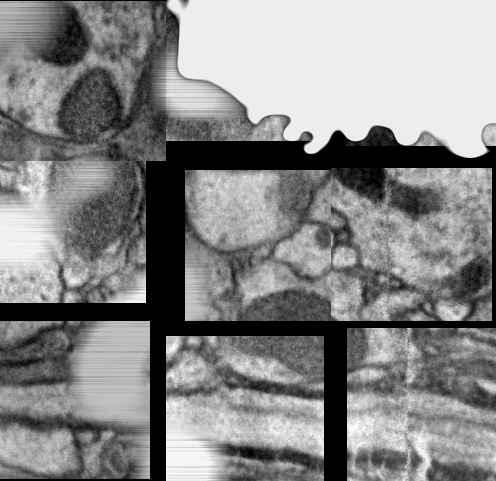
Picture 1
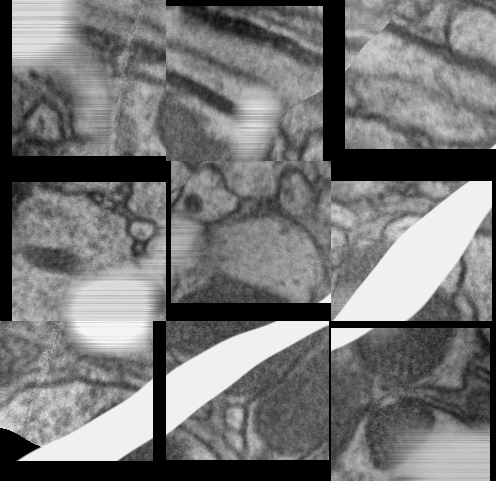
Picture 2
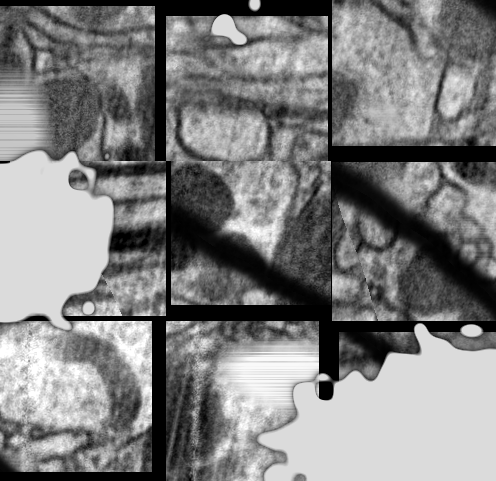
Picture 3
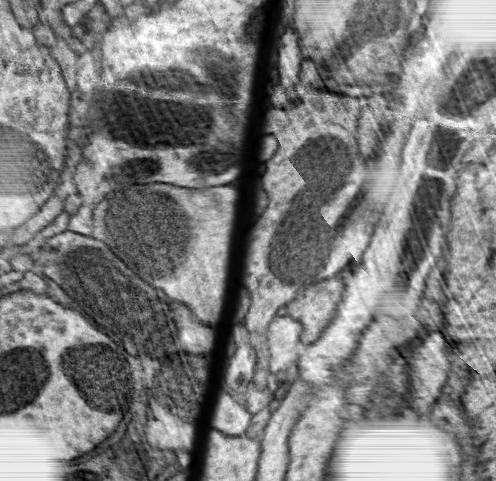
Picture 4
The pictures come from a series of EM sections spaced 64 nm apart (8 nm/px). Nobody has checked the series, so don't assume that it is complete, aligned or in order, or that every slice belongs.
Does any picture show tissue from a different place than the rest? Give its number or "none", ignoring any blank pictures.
none

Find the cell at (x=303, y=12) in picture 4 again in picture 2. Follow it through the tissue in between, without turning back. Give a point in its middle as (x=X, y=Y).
(x=43, y=122)

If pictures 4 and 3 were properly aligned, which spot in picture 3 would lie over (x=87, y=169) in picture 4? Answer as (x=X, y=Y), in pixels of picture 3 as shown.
(x=107, y=56)

